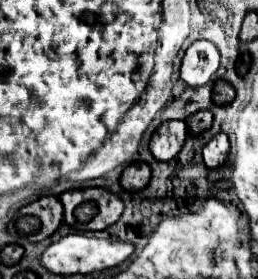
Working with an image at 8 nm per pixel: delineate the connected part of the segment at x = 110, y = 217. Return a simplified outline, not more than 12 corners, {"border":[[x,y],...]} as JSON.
{"border":[[105,188],[59,196],[63,222],[79,232],[105,230],[123,202]]}

